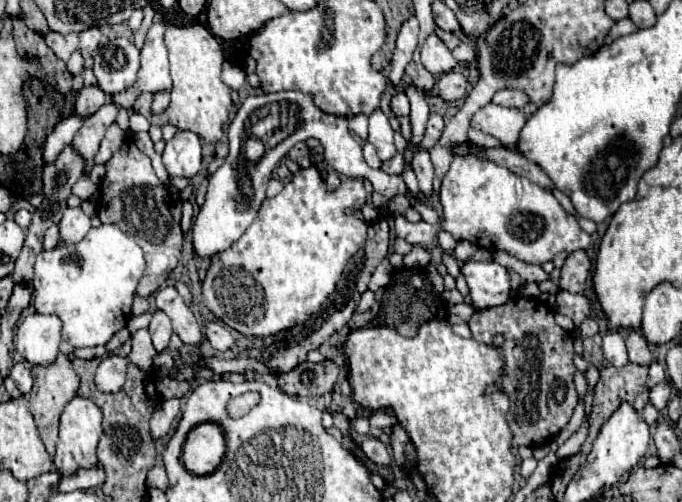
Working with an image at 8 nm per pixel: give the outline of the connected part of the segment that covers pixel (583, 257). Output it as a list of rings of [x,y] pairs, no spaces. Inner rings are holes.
[[[574,251],[568,255],[564,267],[562,267],[562,277],[560,277],[560,287],[570,293],[584,293],[586,279],[590,275],[590,259],[586,251]]]

